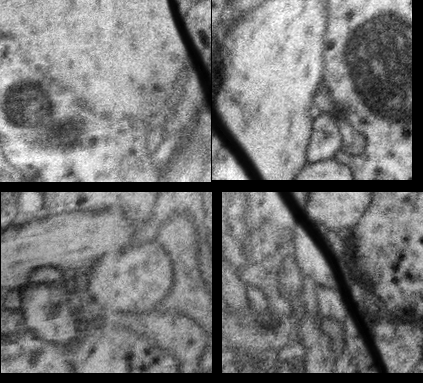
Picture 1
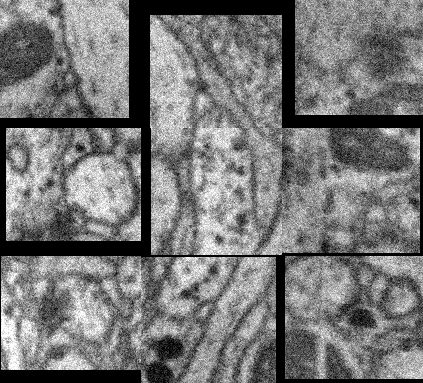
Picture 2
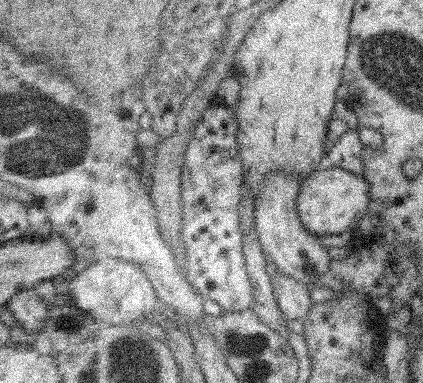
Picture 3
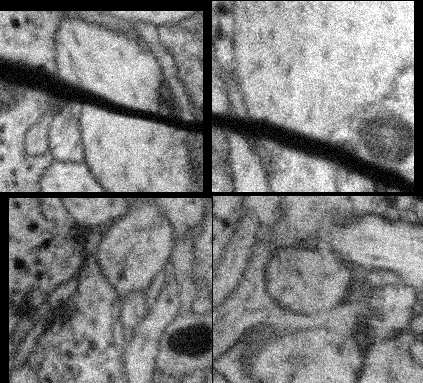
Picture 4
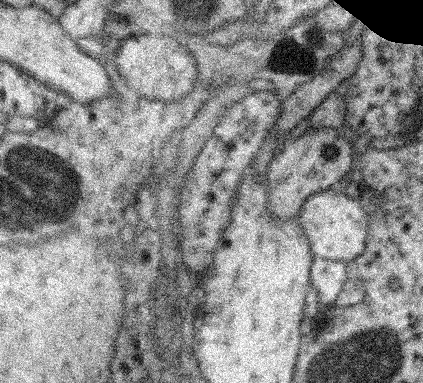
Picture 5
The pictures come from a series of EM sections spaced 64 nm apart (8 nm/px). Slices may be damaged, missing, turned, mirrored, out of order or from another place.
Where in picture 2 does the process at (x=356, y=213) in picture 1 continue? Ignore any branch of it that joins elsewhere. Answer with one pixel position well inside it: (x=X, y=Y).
(x=103, y=188)

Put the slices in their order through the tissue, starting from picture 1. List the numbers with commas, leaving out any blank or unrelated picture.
1, 4, 5, 3, 2

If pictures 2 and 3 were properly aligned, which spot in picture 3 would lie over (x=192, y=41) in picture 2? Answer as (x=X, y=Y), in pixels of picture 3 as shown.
(x=239, y=27)

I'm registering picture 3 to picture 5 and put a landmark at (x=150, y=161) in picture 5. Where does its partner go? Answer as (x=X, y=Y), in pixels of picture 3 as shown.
(x=142, y=200)

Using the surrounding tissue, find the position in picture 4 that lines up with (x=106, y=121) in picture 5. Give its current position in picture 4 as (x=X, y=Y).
(x=340, y=208)

